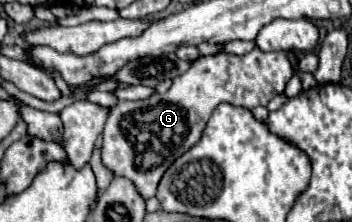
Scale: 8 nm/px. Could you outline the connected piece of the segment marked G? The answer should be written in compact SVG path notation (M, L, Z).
M254 47L242 57L226 53L198 57L184 75L172 81L172 87L164 95L154 93L142 101L118 101L108 109L108 119L102 131L102 163L112 175L128 177L132 185L136 185L136 191L144 199L150 199L156 195L160 177L172 161L198 143L210 113L220 103L246 109L268 105L270 99L284 93L290 77L292 67L286 51L264 53Z

